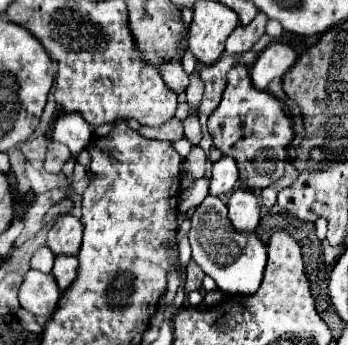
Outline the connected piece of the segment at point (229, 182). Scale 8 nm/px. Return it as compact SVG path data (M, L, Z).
M223 156L219 162L213 164L213 176L211 176L211 194L223 196L235 188L235 182L239 178L237 164L233 158Z

